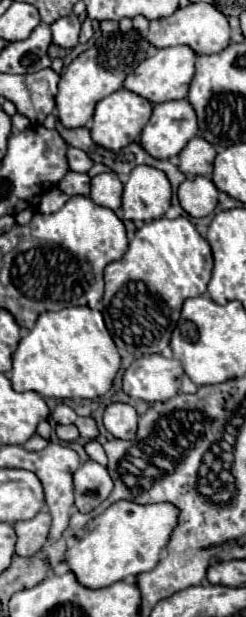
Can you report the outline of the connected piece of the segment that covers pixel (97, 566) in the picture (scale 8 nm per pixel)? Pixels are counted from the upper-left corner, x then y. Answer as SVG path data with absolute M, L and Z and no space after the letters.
M127 500L115 502L103 514L91 520L85 536L65 552L65 562L75 574L77 582L91 590L111 586L127 576L149 572L159 562L161 550L177 524L177 514L179 510L171 504L141 506Z

